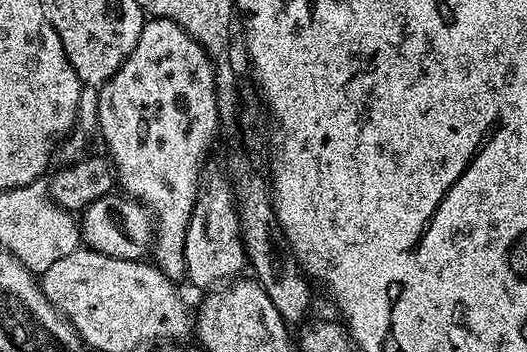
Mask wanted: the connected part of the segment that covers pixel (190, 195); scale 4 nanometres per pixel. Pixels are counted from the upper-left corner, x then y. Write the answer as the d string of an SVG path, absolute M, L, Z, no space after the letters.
M150 18L143 24L136 48L132 48L121 68L98 90L98 129L100 138L106 141L108 157L114 164L117 185L121 193L136 199L154 215L152 262L172 280L186 278L188 224L204 178L202 165L206 162L206 153L214 142L214 133L220 130L214 68L204 48L196 44L180 24L163 18Z

